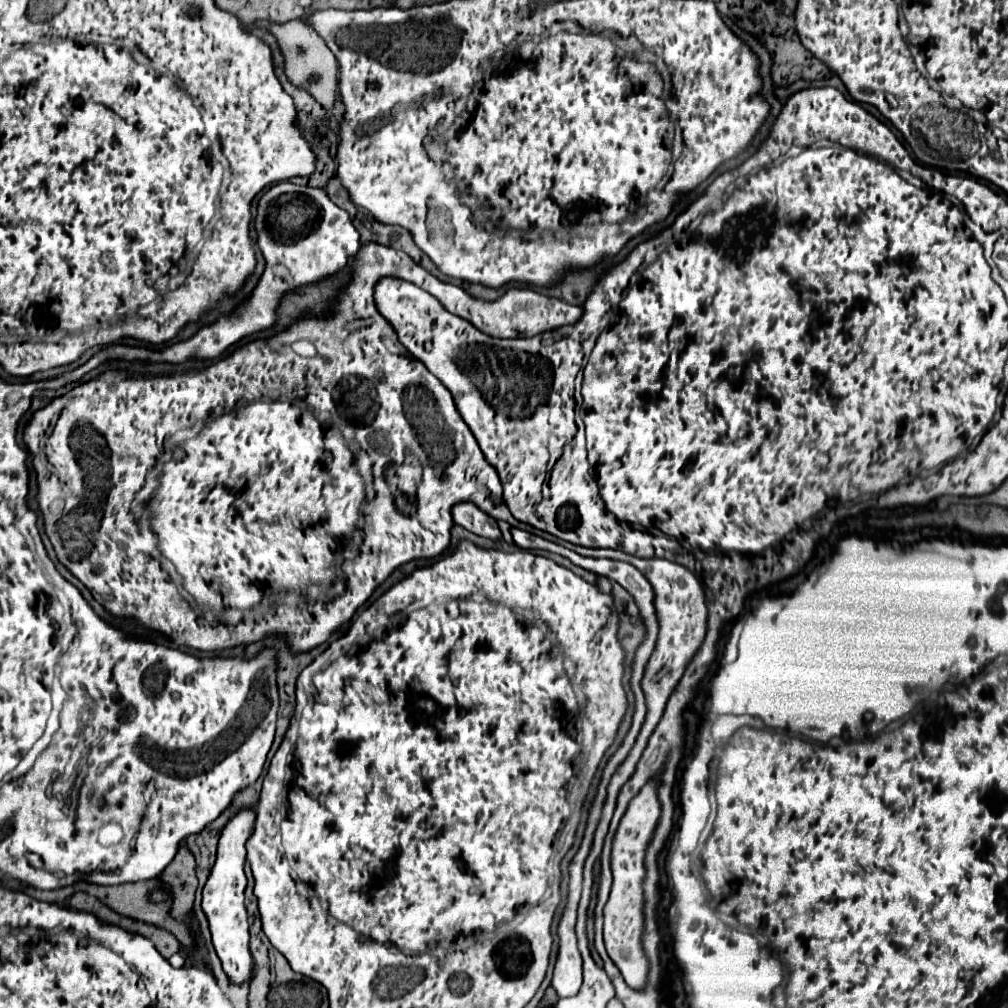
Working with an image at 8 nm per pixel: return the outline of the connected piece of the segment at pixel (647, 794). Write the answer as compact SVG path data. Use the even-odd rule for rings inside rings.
M654 784L640 790L636 798L630 800L626 814L622 816L618 830L612 840L612 890L604 906L604 942L608 956L620 968L624 980L632 988L642 988L646 984L648 960L642 952L642 880L644 880L644 852L652 838L654 826L660 816L660 802L656 798Z

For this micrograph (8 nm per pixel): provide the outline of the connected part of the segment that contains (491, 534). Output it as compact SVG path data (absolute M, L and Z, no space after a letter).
M470 502L456 504L452 516L458 526L470 530L476 536L482 536L488 540L500 540L500 536L502 536L498 524L490 516L486 516L478 506L474 506Z

